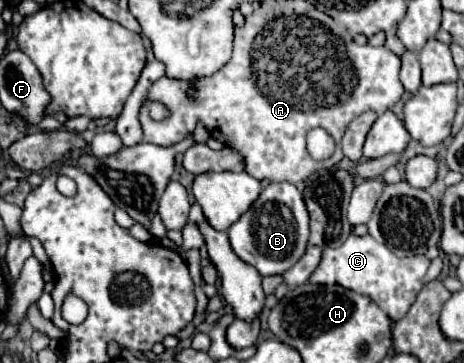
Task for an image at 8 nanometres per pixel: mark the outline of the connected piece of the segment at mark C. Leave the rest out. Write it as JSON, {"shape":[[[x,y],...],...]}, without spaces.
{"shape":[[[351,234],[339,248],[325,248],[323,258],[315,272],[311,274],[313,284],[339,284],[347,290],[357,294],[369,296],[393,322],[401,320],[411,304],[415,302],[417,294],[425,286],[425,274],[429,268],[429,260],[421,256],[411,258],[397,258],[389,248],[367,236]]]}

